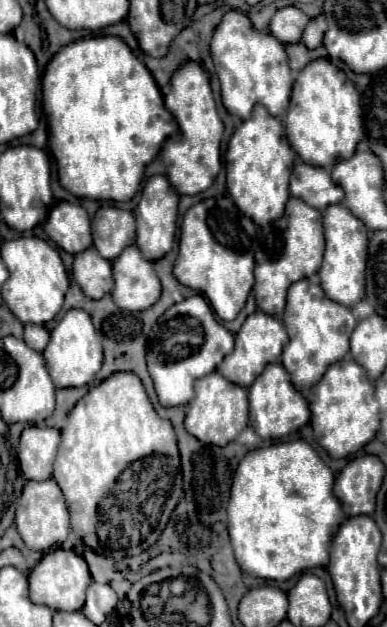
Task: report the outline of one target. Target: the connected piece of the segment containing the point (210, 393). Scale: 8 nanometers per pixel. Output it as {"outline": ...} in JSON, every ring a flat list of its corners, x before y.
{"outline":[[210,372,194,382,194,400,188,404,188,414,184,420,186,430,204,444,226,446,232,442,248,424,248,396,238,384,228,382,218,372]]}

